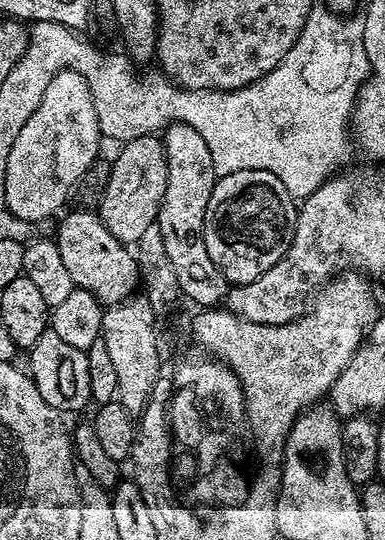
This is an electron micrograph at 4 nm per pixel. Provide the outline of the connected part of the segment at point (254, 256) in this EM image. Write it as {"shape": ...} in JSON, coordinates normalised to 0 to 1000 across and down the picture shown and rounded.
{"shape":[[[652,313],[571,326],[548,357],[532,404],[532,452],[538,469],[548,469],[548,483],[558,483],[558,491],[597,526],[623,528],[662,520],[662,513],[694,506],[694,498],[704,498],[704,491],[714,491],[740,472],[761,444],[774,389],[774,378],[751,363],[735,335],[725,335],[714,320]]]}

